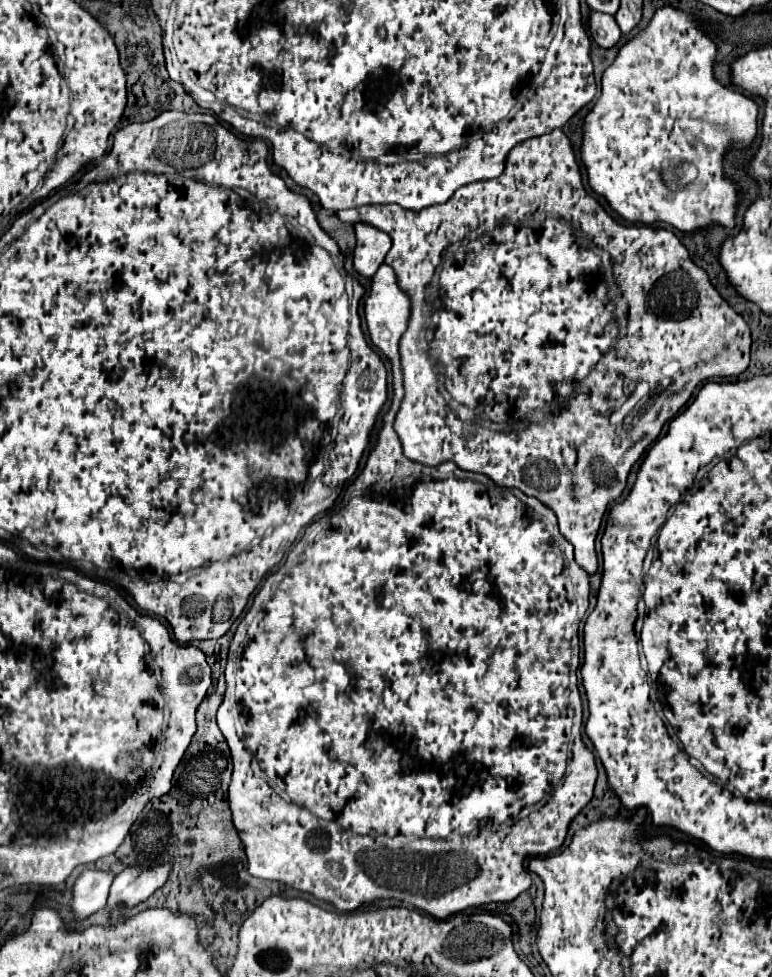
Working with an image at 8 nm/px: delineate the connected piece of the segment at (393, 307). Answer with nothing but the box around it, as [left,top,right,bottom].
[218,265,596,919]

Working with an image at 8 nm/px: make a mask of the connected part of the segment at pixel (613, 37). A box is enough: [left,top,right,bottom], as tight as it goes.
[590,11,620,49]

